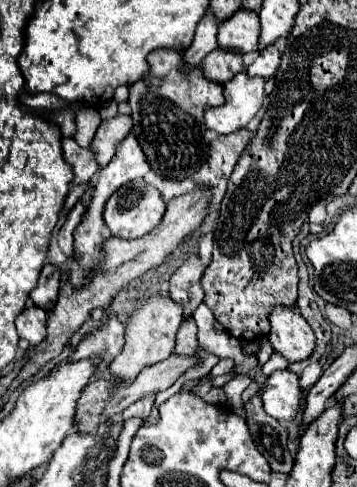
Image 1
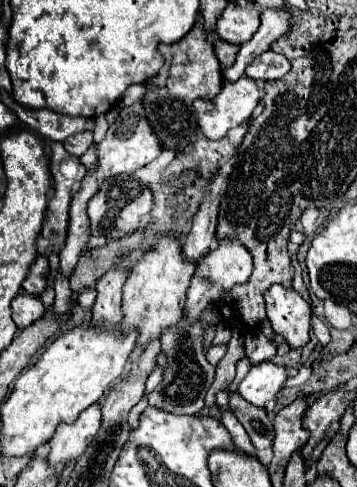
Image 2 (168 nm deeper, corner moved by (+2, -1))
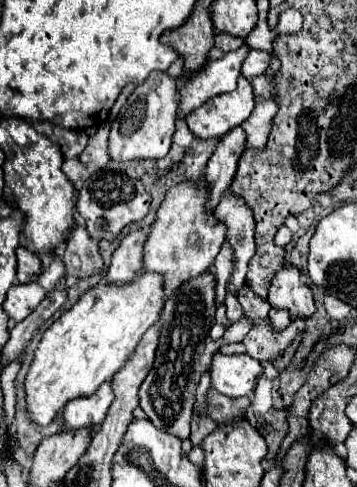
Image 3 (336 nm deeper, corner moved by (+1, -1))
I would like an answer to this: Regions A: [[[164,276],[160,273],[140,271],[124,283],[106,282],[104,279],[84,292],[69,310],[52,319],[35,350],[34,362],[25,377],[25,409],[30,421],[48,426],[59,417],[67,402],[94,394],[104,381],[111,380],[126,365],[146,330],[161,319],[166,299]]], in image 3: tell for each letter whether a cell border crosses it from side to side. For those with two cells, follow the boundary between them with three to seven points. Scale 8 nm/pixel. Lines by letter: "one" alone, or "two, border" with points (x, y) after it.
A: one

